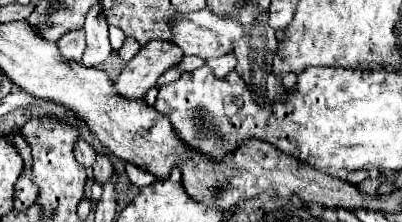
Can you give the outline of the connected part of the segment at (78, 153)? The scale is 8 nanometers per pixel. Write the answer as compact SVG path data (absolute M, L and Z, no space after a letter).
M80 136L78 138L78 144L74 146L74 158L78 162L82 162L86 168L90 168L94 164L94 156L96 156L96 150Z

